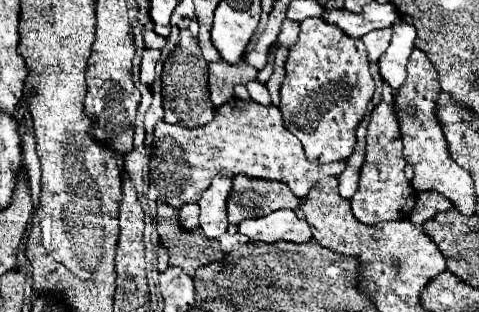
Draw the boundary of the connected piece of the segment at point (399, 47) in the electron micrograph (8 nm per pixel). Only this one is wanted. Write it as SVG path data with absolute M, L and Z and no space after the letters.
M398 19L392 25L392 31L394 31L392 41L390 41L388 49L382 53L382 57L378 59L378 65L380 65L382 79L392 89L398 89L406 79L406 65L408 65L408 57L414 49L416 29L412 25L408 25L406 21Z

